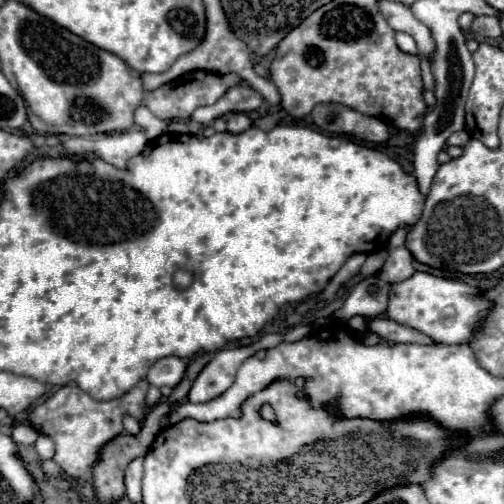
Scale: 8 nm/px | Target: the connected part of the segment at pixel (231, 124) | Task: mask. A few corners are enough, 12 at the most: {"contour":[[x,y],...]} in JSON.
{"contour":[[246,114],[226,118],[228,132],[240,134],[252,126]]}

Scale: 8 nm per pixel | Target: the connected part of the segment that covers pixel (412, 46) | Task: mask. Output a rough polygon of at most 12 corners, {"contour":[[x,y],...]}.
{"contour":[[396,32],[396,44],[404,54],[418,54],[410,34]]}

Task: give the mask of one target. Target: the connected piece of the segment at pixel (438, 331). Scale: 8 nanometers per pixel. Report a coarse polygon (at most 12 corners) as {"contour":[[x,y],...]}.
{"contour":[[416,272],[390,284],[386,316],[464,344],[488,302],[464,282]]}

